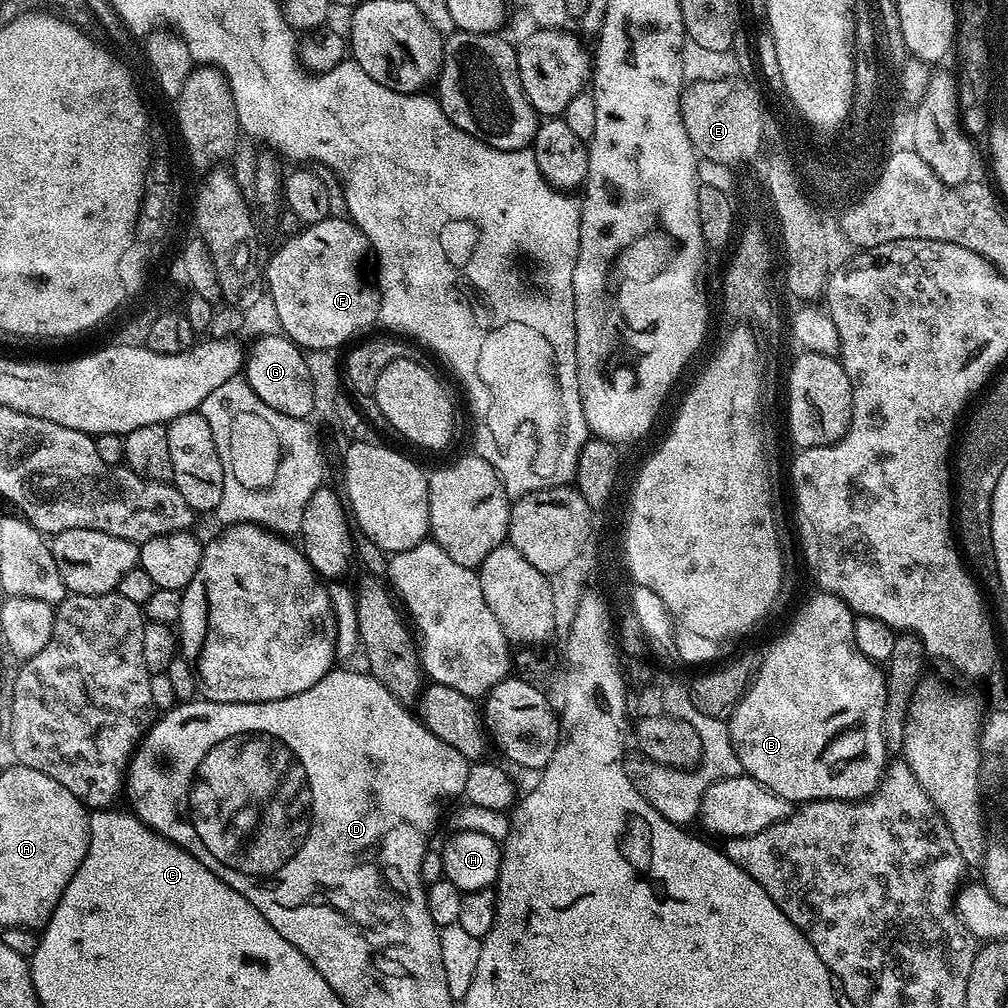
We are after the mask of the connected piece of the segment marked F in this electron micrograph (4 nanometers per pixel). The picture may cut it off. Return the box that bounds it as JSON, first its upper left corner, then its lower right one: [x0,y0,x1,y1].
[262,214,380,350]

